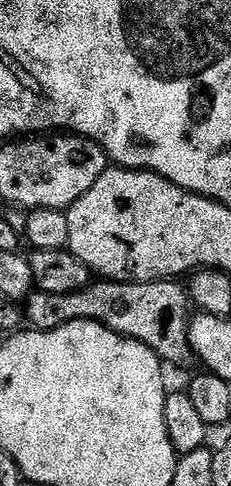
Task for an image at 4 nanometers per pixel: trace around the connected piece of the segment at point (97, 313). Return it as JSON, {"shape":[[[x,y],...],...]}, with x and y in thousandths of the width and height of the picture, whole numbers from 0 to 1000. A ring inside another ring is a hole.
{"shape":[[[407,576],[368,595],[307,599],[290,607],[221,607],[147,599],[100,621],[100,652],[130,679],[251,677],[312,660],[424,660],[481,681],[537,693],[584,698],[654,722],[671,722],[701,745],[784,751],[801,741],[823,741],[818,716],[818,663],[827,658],[827,621],[797,584],[762,576],[727,578],[459,578]]]}

